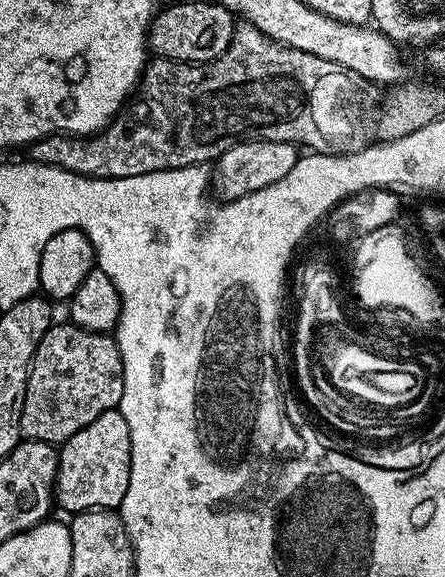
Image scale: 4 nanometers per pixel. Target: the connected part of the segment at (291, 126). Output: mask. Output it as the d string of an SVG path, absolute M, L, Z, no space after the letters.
M242 19L235 24L234 38L224 55L201 63L154 57L142 71L137 96L107 129L91 137L45 137L29 146L28 157L39 165L59 165L64 171L108 179L206 165L217 161L228 147L245 141L291 141L299 147L307 145L305 148L315 153L331 153L339 157L345 153L358 153L375 140L380 112L378 92L379 86L364 79L364 75L340 67L340 63L308 55L308 51L296 51L291 45L281 45L260 32L251 21Z

